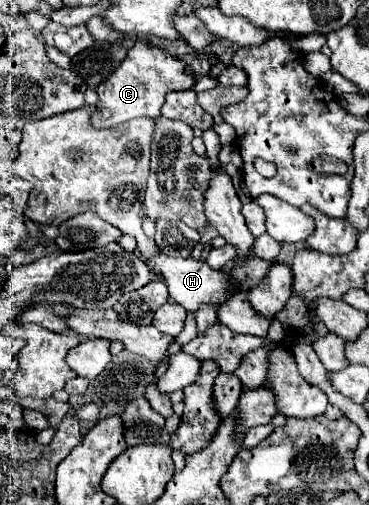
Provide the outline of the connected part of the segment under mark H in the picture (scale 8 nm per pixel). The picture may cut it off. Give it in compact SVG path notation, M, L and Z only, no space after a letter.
M156 255L148 263L150 271L162 277L162 281L168 285L170 299L182 305L186 311L196 313L202 305L222 305L228 299L232 299L236 293L242 289L238 283L232 279L230 271L220 271L220 269L210 269L204 261L194 261L194 259L184 259L184 257L168 257L168 255Z

